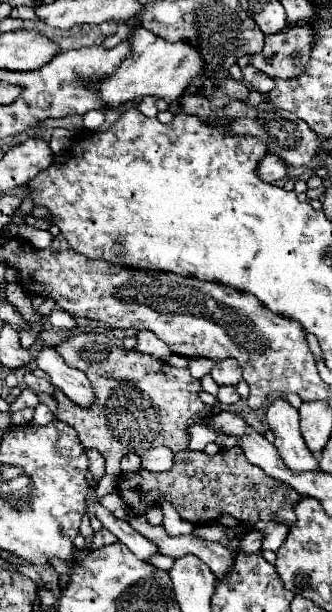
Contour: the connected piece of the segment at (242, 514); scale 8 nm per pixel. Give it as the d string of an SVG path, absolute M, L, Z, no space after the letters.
M238 446L220 450L214 456L188 450L178 452L172 470L160 474L144 468L134 474L120 474L118 494L126 500L132 514L144 514L148 508L158 506L158 502L166 498L184 520L196 526L210 524L218 520L218 516L230 514L238 522L274 520L290 528L296 524L294 506L300 500L300 494L296 494L294 488L266 476L258 466L252 466Z

